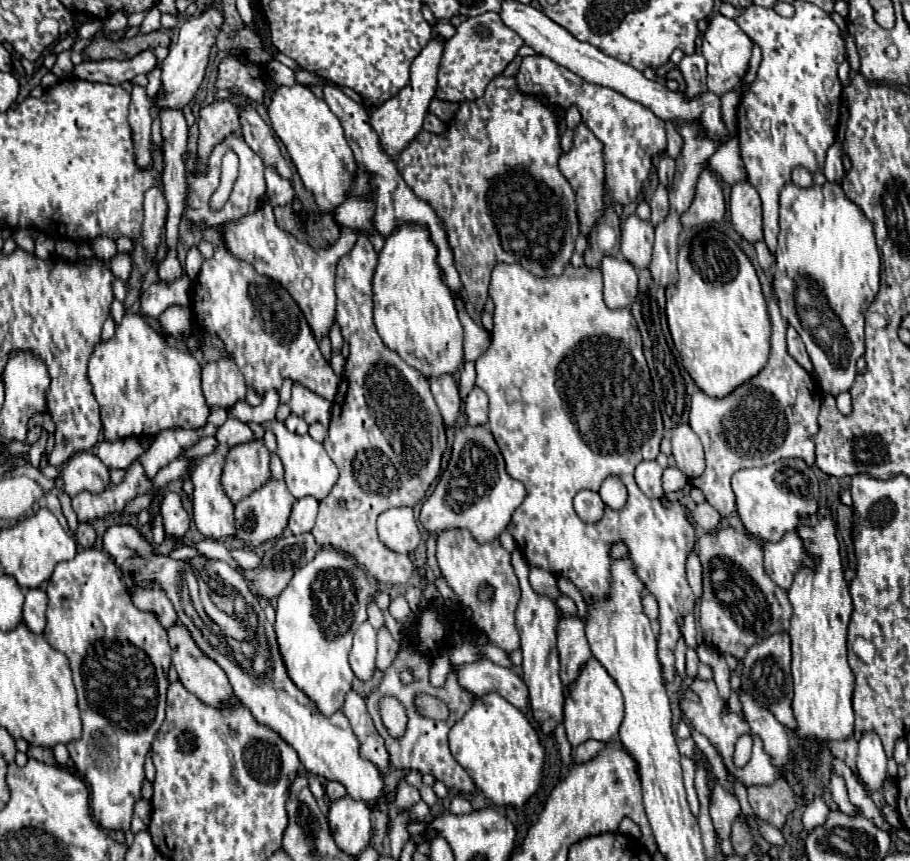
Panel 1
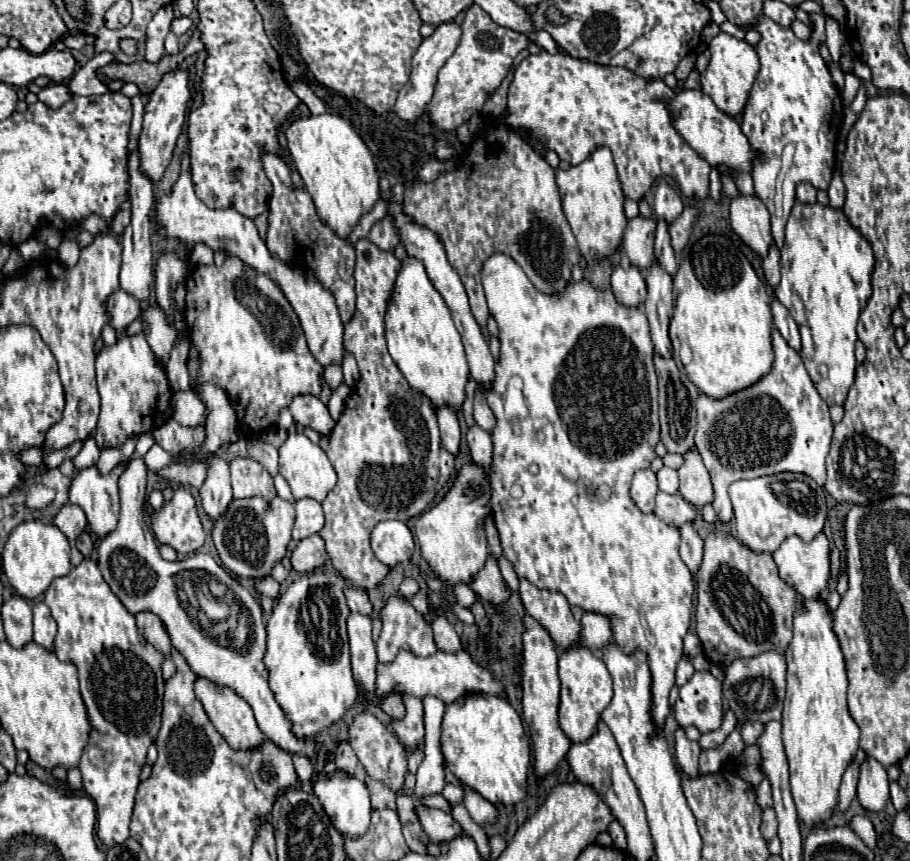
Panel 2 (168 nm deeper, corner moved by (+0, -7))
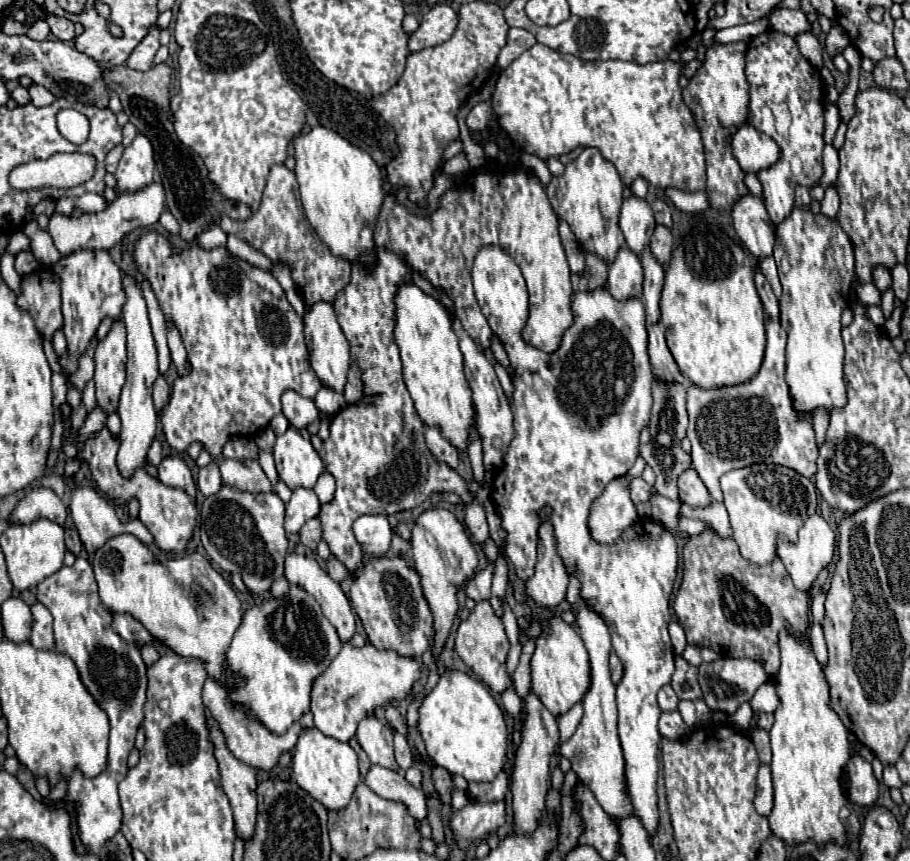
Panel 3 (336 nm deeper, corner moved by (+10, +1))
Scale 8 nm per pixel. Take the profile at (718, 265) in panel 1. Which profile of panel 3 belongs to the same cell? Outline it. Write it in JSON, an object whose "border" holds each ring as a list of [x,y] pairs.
{"border":[[[710,224],[696,226],[678,248],[672,250],[672,260],[666,266],[666,280],[660,300],[662,324],[666,326],[666,344],[682,374],[700,388],[722,388],[748,382],[762,364],[766,334],[764,308],[754,286],[754,268],[744,250],[730,240],[720,228]]]}

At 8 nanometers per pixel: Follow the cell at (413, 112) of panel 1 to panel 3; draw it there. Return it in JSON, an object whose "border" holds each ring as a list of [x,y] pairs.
{"border":[[[434,4],[422,18],[420,28],[410,36],[408,50],[422,50],[428,46],[438,46],[440,42],[446,42],[458,24],[458,12],[446,4]]]}

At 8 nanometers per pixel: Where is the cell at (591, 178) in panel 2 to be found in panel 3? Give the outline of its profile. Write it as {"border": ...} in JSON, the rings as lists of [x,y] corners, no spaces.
{"border":[[[586,148],[576,160],[566,164],[566,172],[546,186],[546,194],[554,212],[568,222],[584,252],[592,252],[606,264],[612,264],[616,252],[624,246],[624,236],[618,226],[622,206],[622,180],[610,162],[604,162],[600,150]]]}

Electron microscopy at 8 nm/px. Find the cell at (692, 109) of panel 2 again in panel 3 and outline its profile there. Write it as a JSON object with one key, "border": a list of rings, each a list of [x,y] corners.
{"border":[[[750,124],[740,126],[738,132],[734,134],[732,152],[742,170],[754,174],[774,166],[782,156],[780,146],[770,136],[762,134]]]}

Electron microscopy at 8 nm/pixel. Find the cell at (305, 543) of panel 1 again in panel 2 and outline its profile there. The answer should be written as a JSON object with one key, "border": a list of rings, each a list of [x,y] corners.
{"border":[[[314,534],[314,536],[308,536],[298,542],[298,546],[292,550],[290,564],[292,564],[294,572],[304,574],[318,566],[324,566],[326,558],[328,558],[328,554],[326,554],[322,538],[318,534]]]}

